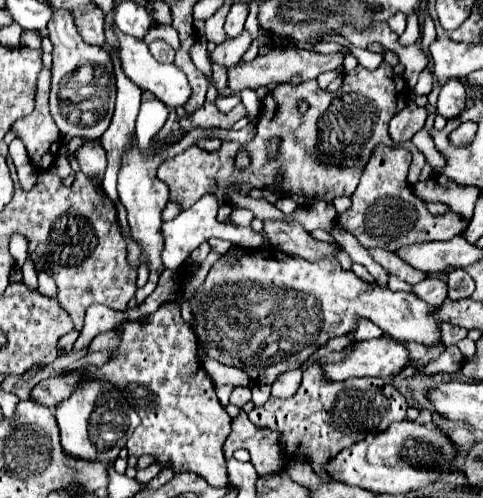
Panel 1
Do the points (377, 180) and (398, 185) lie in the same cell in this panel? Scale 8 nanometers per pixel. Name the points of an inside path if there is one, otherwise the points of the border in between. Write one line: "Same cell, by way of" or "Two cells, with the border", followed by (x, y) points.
Same cell, by way of (385, 188)

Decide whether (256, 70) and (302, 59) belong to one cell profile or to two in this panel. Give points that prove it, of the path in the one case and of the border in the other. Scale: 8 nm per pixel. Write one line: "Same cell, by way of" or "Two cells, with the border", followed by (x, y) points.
Same cell, by way of (282, 71)

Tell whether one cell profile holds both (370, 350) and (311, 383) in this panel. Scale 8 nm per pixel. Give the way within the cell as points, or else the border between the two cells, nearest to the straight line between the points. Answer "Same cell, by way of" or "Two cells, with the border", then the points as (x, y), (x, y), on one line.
Two cells, with the border (321, 365), (323, 375), (326, 377), (327, 381), (342, 381), (347, 380), (348, 378), (363, 377), (385, 379)

